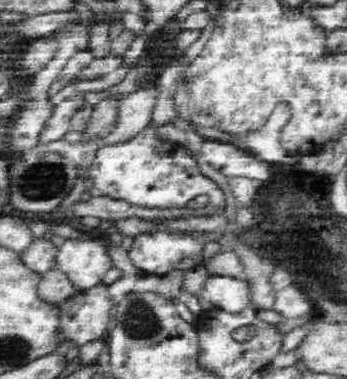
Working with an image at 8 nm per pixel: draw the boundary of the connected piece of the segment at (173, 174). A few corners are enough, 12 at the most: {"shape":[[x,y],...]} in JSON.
{"shape":[[152,120],[98,147],[101,195],[145,207],[223,203],[192,151]]}

